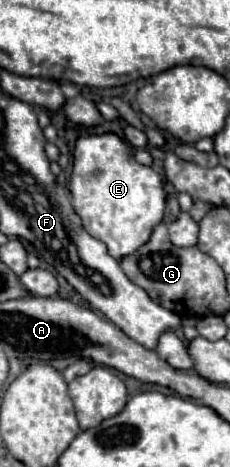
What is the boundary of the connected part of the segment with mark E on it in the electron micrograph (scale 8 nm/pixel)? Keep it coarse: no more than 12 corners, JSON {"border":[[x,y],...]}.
{"border":[[117,134],[79,138],[71,204],[121,260],[165,214]]}

